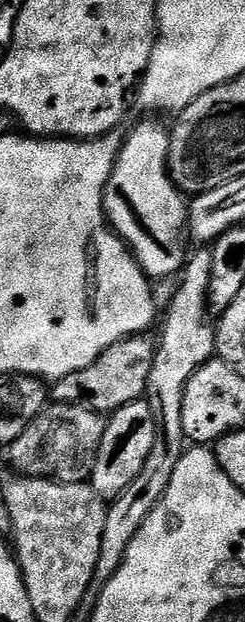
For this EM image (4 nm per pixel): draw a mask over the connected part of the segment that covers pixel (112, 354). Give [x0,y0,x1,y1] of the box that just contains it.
[49,333,156,416]

